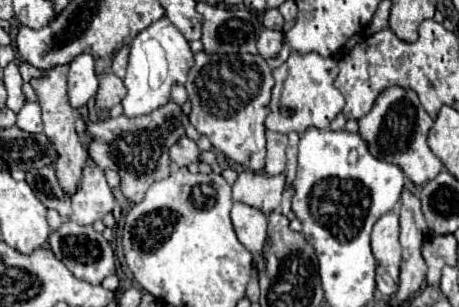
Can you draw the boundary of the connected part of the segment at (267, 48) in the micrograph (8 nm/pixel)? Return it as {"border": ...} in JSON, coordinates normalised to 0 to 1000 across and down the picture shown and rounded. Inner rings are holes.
{"border":[[[571,98],[562,124],[562,169],[575,189],[601,189],[614,156],[614,104],[606,98]]]}

